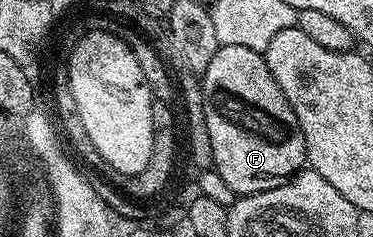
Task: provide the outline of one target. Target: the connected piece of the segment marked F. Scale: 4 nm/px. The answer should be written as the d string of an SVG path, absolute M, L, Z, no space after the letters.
M221 45L208 62L208 70L201 73L202 101L204 102L204 122L214 137L213 171L228 182L228 186L238 196L251 196L264 190L280 186L296 173L303 171L306 159L306 143L296 122L296 114L284 98L284 90L276 86L272 70L268 70L263 53L248 49L247 46Z

